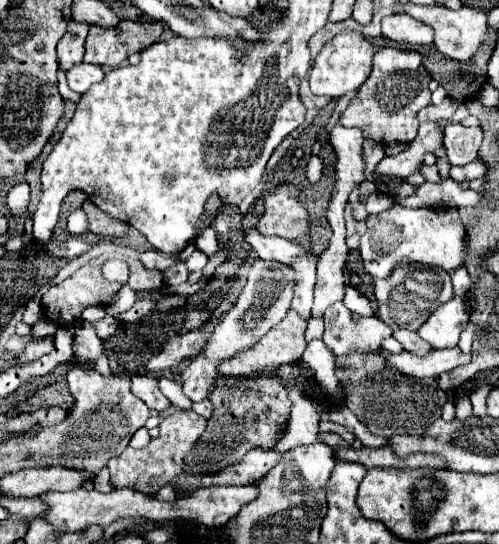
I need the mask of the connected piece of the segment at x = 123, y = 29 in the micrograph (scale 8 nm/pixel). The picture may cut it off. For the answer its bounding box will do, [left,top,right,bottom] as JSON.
[85,20,163,66]

